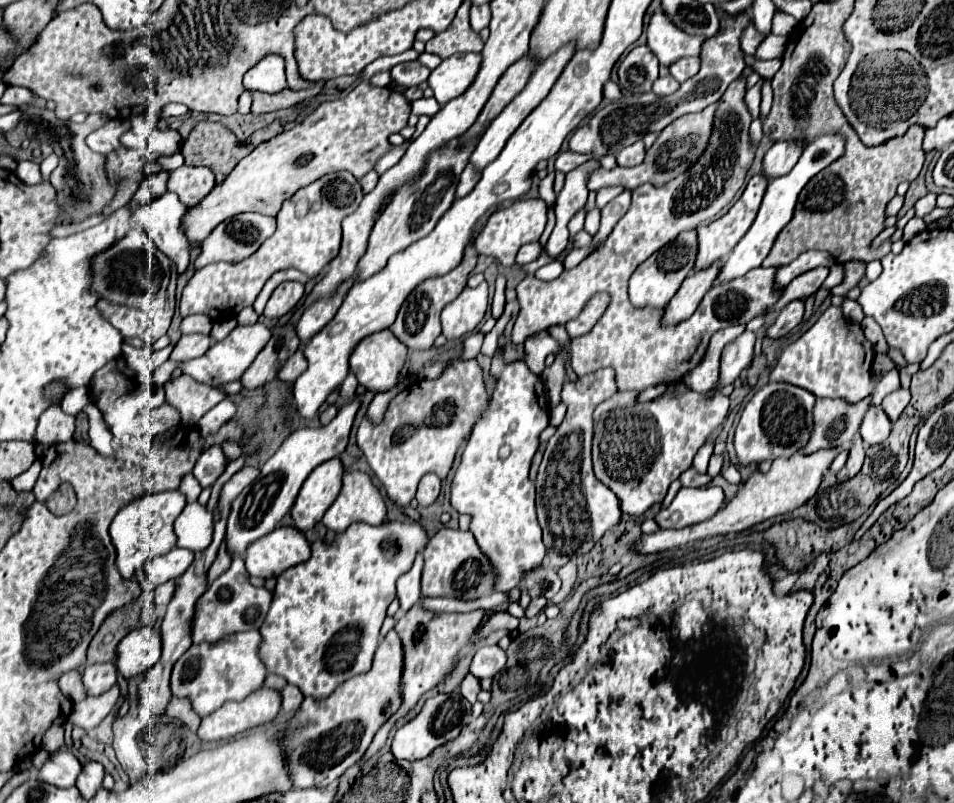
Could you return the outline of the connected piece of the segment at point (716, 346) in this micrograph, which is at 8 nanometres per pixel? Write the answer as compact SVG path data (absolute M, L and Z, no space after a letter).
M731 325L731 327L725 327L725 329L717 331L711 337L711 343L709 343L701 363L689 375L683 377L683 383L691 391L699 391L699 393L707 393L707 391L713 391L713 389L717 389L723 395L732 393L733 385L719 387L721 351L729 341L739 337L743 331L745 331L745 325Z

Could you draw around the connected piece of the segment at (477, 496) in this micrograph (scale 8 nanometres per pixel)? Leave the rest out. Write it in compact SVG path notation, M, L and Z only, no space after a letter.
M499 337L499 347L491 361L495 389L487 411L471 431L455 471L451 507L457 513L471 515L469 531L495 569L495 591L509 593L545 557L541 527L535 515L535 483L529 479L529 467L539 447L539 433L549 425L549 413L541 377L533 375L523 361L505 363L501 357L503 347L505 337Z

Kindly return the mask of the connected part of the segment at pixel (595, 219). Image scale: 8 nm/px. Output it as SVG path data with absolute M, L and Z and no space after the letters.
M593 207L589 213L587 213L587 219L585 219L585 229L589 235L595 235L597 229L599 229L599 209Z

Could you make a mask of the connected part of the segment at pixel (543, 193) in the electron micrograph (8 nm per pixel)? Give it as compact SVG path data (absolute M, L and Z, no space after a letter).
M555 170L548 172L547 176L541 180L539 185L539 195L545 201L547 208L552 206L556 201L556 194L553 191L555 179Z

